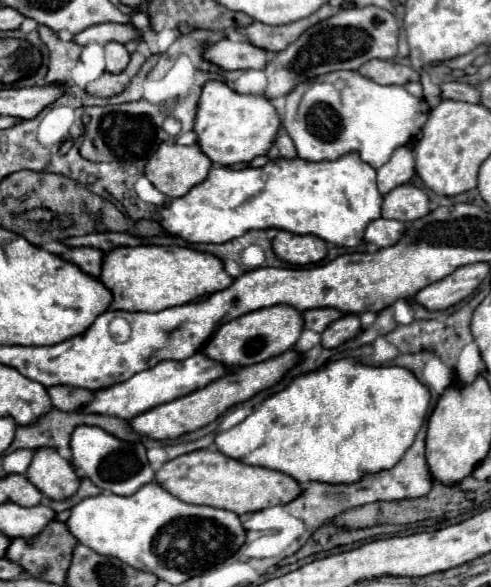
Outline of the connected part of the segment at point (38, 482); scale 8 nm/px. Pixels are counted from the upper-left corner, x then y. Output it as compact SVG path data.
M38 448L26 470L26 478L50 500L64 500L80 486L72 464L64 460L56 448Z

